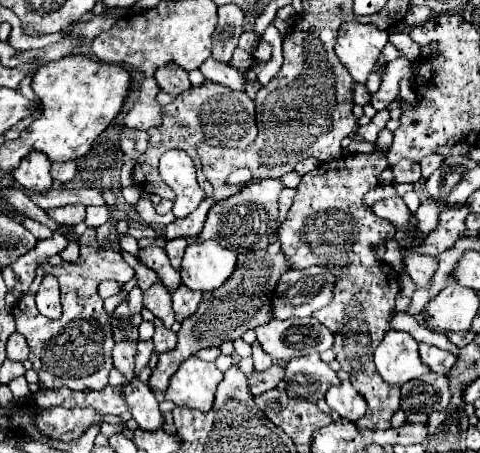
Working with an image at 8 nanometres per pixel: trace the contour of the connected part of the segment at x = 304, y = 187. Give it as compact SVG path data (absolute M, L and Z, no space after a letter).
M384 128L376 141L376 145L381 152L371 152L371 154L345 154L337 160L319 164L319 168L315 168L313 172L305 174L301 178L301 184L297 186L297 194L293 200L293 206L289 210L287 220L283 222L283 226L279 228L279 242L281 242L281 250L287 252L287 258L291 260L291 268L293 270L303 270L309 266L325 266L331 264L331 268L335 268L339 272L339 288L335 290L335 300L313 312L313 316L323 322L335 336L335 360L341 364L341 368L345 372L349 372L349 380L353 384L353 388L367 400L367 412L363 418L359 418L355 424L359 428L369 428L369 430L387 430L391 428L391 416L399 410L399 390L391 388L375 370L373 364L373 352L379 346L379 342L383 340L385 332L389 332L389 320L395 314L395 298L399 294L399 280L397 280L397 272L387 266L385 262L375 258L373 252L373 244L385 244L389 236L395 236L395 226L389 224L387 220L379 220L371 208L367 208L363 204L363 194L367 194L371 188L375 188L379 184L379 174L389 168L387 162L386 151L390 147L393 139L393 133Z

